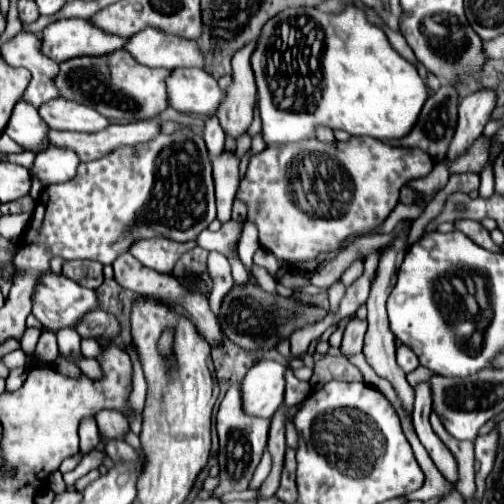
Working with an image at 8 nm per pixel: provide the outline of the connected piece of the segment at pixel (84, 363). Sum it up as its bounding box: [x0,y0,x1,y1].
[74,358,104,380]

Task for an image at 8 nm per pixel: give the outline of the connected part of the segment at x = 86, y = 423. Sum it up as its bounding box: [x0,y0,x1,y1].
[80,418,98,452]

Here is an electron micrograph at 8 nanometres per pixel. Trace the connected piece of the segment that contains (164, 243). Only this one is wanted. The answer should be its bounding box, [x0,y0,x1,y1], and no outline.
[130,238,192,274]

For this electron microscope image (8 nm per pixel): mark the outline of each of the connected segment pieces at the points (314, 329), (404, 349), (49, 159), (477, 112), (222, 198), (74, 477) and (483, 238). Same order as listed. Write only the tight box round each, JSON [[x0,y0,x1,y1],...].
[[290,316,330,356],[396,346,418,372],[32,148,80,184],[448,90,496,160],[214,152,238,224],[63,450,107,486],[456,220,502,252]]

